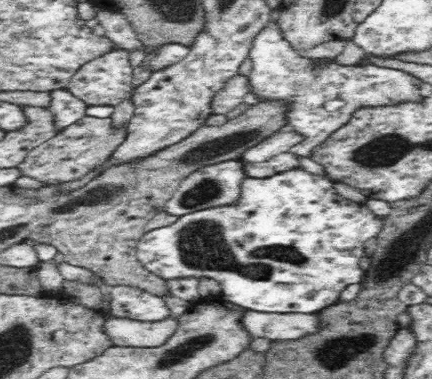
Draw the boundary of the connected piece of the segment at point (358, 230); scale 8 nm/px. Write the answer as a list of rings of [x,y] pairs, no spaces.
[[[301,166],[276,173],[274,176],[268,178],[259,179],[248,177],[241,185],[241,198],[237,206],[193,212],[192,214],[177,218],[173,224],[163,225],[161,228],[147,231],[143,233],[143,236],[139,239],[139,244],[136,246],[136,255],[139,256],[139,262],[143,264],[149,272],[165,280],[184,277],[195,277],[199,279],[207,277],[217,281],[221,287],[220,294],[222,299],[237,307],[241,307],[245,311],[253,310],[255,312],[275,314],[313,314],[313,312],[315,312],[316,314],[323,307],[337,303],[341,291],[346,286],[356,283],[361,284],[363,282],[365,271],[359,267],[359,264],[361,264],[361,258],[366,256],[365,242],[367,242],[369,238],[373,238],[373,236],[376,237],[382,226],[382,219],[377,218],[365,205],[353,204],[353,214],[351,214],[351,204],[349,204],[349,200],[337,196],[333,186],[334,183],[327,177],[319,176],[319,174],[311,174],[311,172],[307,172],[307,170],[304,170]]]

